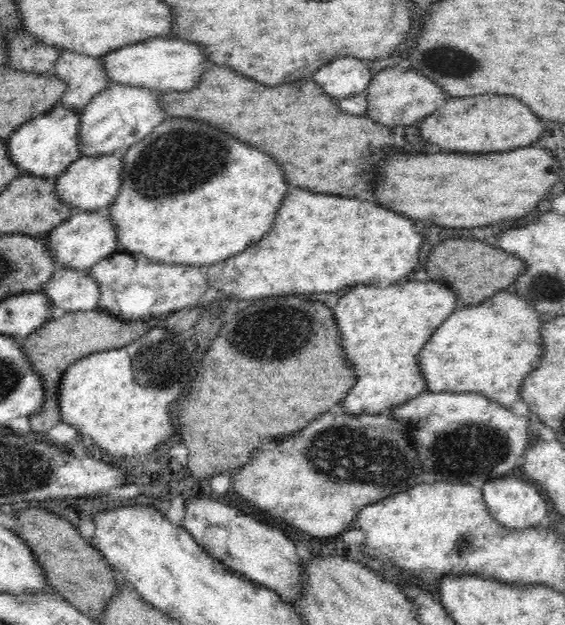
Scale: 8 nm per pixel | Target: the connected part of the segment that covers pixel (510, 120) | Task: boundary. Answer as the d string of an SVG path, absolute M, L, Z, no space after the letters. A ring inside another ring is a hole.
M476 95L448 101L436 115L430 115L420 125L422 135L440 149L466 153L494 153L528 147L546 133L544 121L520 99L510 95Z

